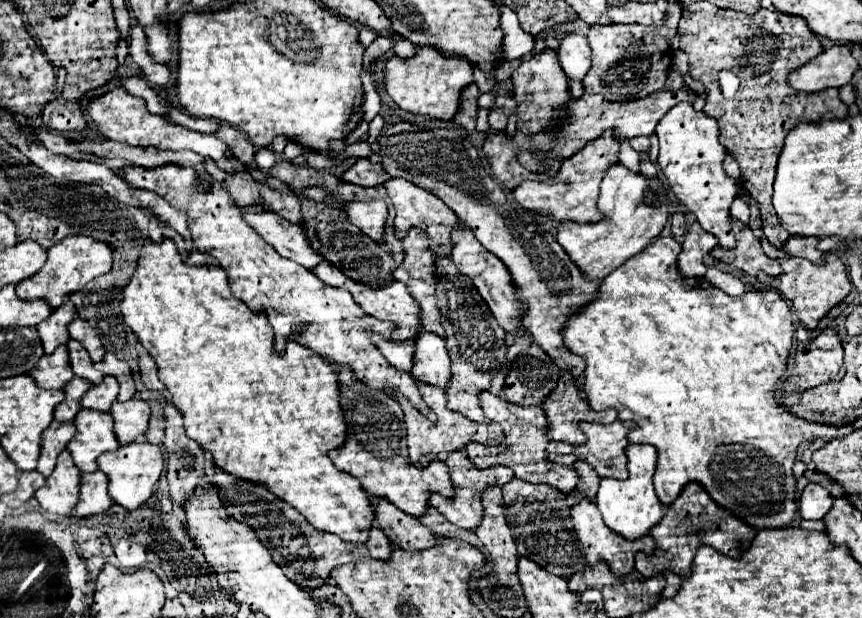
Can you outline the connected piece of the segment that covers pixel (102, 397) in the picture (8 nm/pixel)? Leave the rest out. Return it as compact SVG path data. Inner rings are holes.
M105 375L105 379L103 379L99 385L93 385L93 387L87 391L87 395L83 395L81 407L109 413L113 401L117 399L117 391L119 391L117 379L115 379L113 375Z

